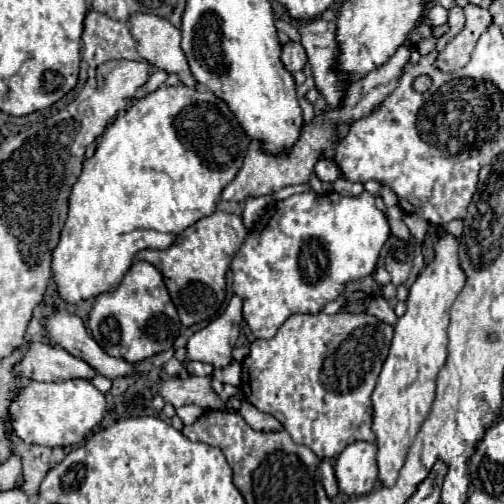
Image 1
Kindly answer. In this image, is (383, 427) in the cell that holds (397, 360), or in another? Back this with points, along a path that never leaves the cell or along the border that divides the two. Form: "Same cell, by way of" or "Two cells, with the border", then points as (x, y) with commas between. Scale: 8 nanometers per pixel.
Same cell, by way of (391, 363), (382, 409)

